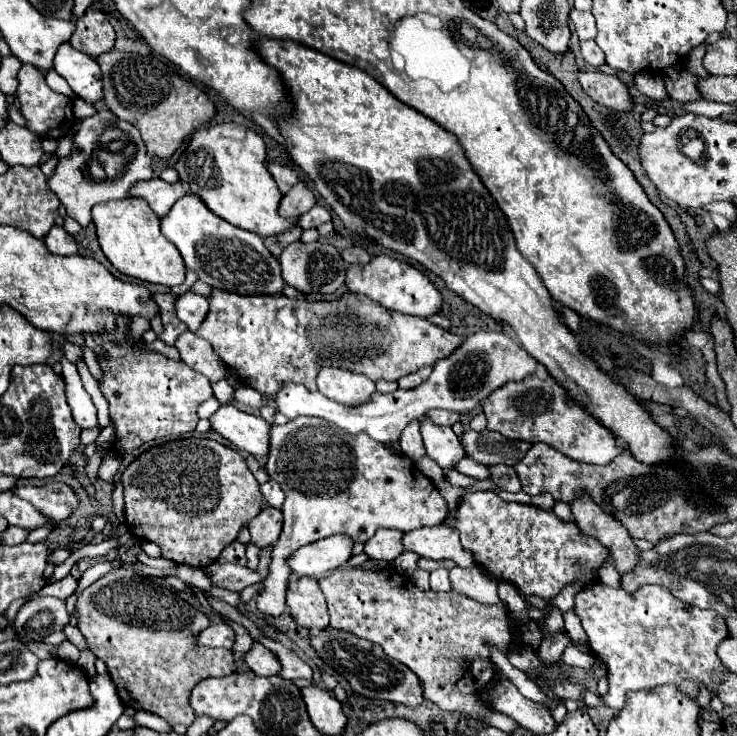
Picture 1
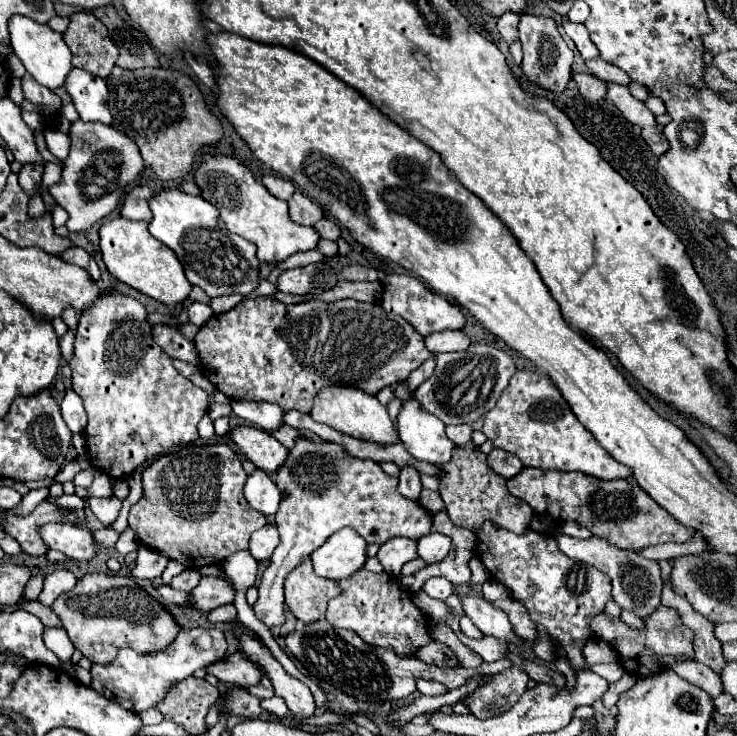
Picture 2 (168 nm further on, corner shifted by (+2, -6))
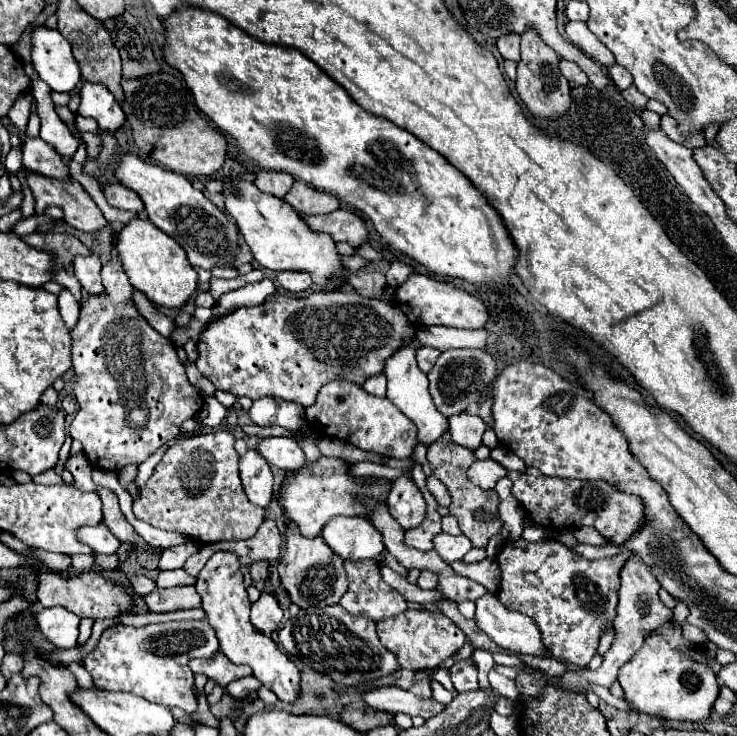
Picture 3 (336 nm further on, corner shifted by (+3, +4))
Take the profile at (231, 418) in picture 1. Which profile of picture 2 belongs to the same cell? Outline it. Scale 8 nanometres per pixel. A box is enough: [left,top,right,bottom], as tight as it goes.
[231,426,289,472]

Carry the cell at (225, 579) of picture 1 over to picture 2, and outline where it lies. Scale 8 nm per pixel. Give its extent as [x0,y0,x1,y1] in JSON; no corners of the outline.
[183,578,233,612]

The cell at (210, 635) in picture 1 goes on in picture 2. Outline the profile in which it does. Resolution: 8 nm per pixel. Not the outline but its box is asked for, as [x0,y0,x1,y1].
[91,628,227,712]

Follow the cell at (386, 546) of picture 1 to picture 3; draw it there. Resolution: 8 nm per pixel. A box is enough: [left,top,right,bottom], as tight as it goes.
[404,488,442,550]

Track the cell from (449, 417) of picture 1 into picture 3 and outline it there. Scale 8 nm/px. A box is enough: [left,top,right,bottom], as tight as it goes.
[450,414,486,450]

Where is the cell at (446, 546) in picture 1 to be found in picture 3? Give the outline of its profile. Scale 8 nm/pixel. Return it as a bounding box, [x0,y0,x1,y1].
[432,532,472,562]

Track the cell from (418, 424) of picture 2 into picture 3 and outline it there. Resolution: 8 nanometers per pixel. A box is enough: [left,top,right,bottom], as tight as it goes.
[386,342,448,446]

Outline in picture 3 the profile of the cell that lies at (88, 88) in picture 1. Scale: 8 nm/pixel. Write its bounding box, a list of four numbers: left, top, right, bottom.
[78,82,124,132]

